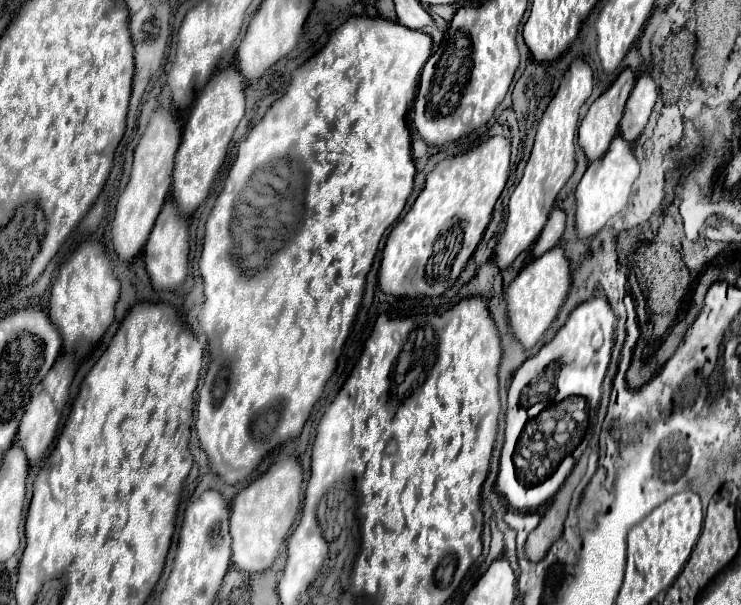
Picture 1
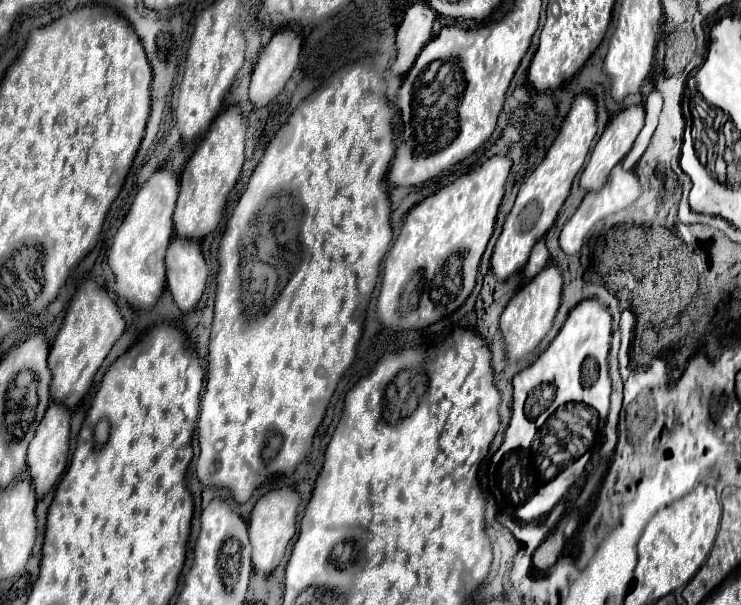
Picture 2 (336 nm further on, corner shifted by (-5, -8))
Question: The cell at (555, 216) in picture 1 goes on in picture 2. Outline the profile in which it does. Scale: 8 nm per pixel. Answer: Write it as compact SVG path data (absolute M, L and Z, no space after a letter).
M541 239L541 241L535 243L535 247L531 251L531 257L529 257L529 261L523 269L523 277L527 281L531 281L543 267L547 267L547 261L549 261L549 251L545 247L545 239Z

